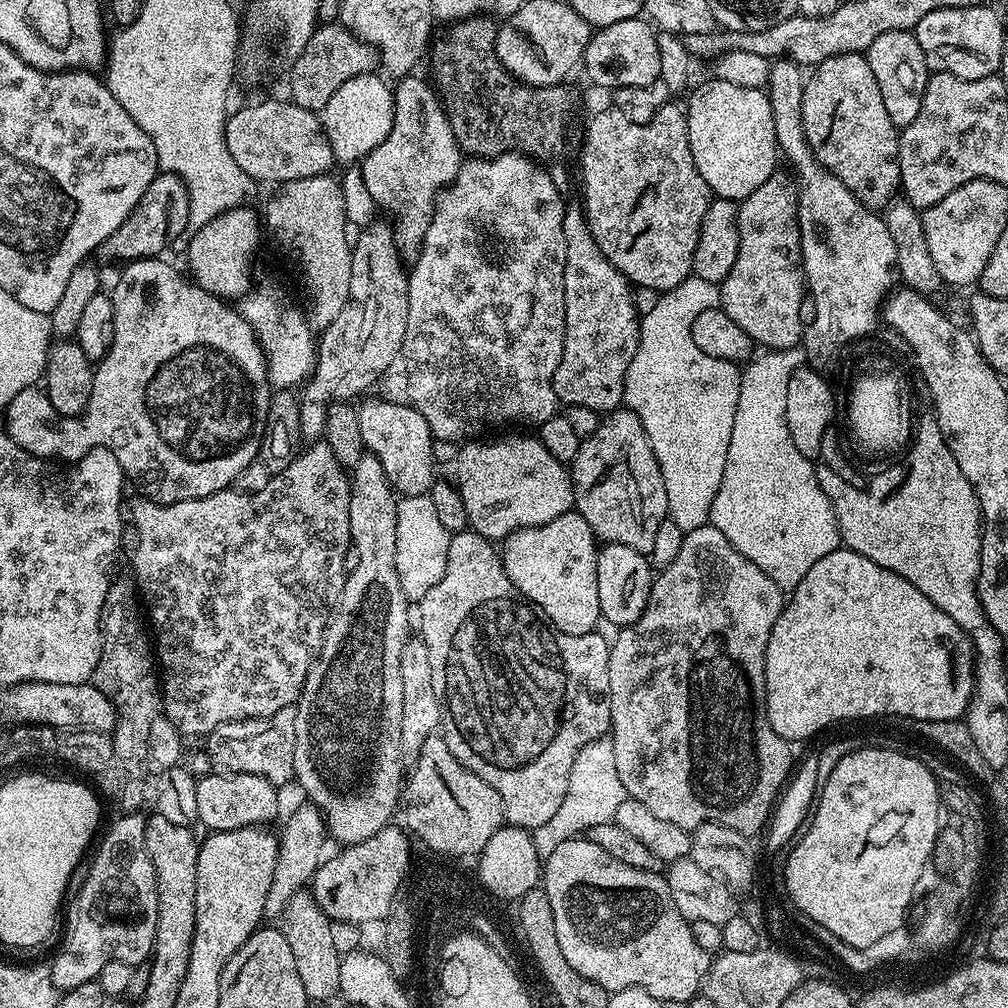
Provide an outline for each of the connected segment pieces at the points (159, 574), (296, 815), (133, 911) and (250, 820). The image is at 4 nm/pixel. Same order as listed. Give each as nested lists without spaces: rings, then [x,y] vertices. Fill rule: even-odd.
[[[312,442],[307,445],[308,449],[301,451],[298,458],[292,458],[283,465],[284,468],[280,473],[278,471],[271,477],[269,484],[257,492],[242,493],[237,490],[225,490],[222,492],[215,492],[209,496],[203,496],[197,500],[179,500],[173,504],[158,504],[154,500],[147,498],[139,498],[132,504],[132,520],[136,523],[136,553],[132,556],[131,575],[136,581],[136,591],[139,599],[142,601],[143,611],[146,613],[147,623],[150,625],[151,635],[154,637],[154,656],[158,661],[159,671],[162,673],[162,712],[168,717],[168,720],[177,728],[180,735],[184,738],[189,736],[200,736],[200,738],[207,737],[209,732],[213,732],[218,726],[222,726],[226,722],[234,722],[235,720],[250,720],[258,721],[264,719],[265,716],[273,716],[278,710],[283,708],[291,708],[301,698],[304,691],[304,683],[308,678],[308,672],[312,665],[317,662],[320,655],[321,648],[324,644],[325,629],[328,627],[330,613],[337,606],[337,601],[343,593],[344,582],[338,580],[345,580],[346,567],[344,568],[344,555],[349,555],[351,540],[350,532],[350,494],[351,486],[349,480],[334,480],[328,478],[328,472],[332,472],[332,468],[338,472],[339,462],[336,461],[334,450],[330,448],[326,442]]]
[[[307,802],[289,814],[284,829],[278,832],[276,865],[270,878],[270,890],[266,894],[265,917],[280,917],[284,913],[286,902],[290,902],[290,898],[294,898],[296,892],[309,885],[326,856],[324,838],[326,839],[325,817],[312,802]]]
[[[139,811],[127,814],[117,815],[117,820],[113,822],[112,829],[104,836],[104,841],[100,844],[100,849],[96,852],[96,857],[92,860],[92,865],[88,868],[88,877],[84,880],[84,885],[80,888],[80,897],[76,900],[76,905],[68,912],[68,929],[64,932],[64,941],[60,944],[60,949],[56,952],[56,957],[50,963],[50,975],[52,978],[53,989],[66,993],[74,986],[82,986],[86,982],[96,980],[100,975],[102,966],[106,966],[106,962],[117,960],[118,962],[126,962],[127,964],[137,966],[143,965],[145,961],[152,955],[152,948],[156,945],[156,923],[158,922],[158,894],[156,893],[156,875],[154,874],[154,866],[150,862],[150,858],[146,854],[146,842],[144,841],[144,821],[145,817]]]
[[[228,772],[224,776],[200,776],[196,782],[198,794],[197,820],[206,824],[212,832],[229,832],[239,828],[254,828],[267,825],[267,820],[276,816],[280,808],[280,796],[277,785],[266,778],[246,774],[245,772]]]

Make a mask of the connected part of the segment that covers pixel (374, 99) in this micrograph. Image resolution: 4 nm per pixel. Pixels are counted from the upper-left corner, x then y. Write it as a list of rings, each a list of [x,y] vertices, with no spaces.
[[[363,72],[361,76],[342,82],[342,86],[334,90],[330,102],[326,102],[322,113],[323,130],[340,164],[363,161],[390,134],[396,113],[396,98],[390,84],[387,84],[389,81],[383,75],[376,75]]]

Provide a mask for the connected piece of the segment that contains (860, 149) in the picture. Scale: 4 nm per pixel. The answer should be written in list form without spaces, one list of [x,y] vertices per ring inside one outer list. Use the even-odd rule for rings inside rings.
[[[847,52],[831,56],[829,60],[815,65],[811,72],[805,79],[802,94],[802,126],[818,162],[836,175],[867,208],[887,209],[900,188],[900,142],[898,129],[892,123],[890,114],[886,114],[882,90],[878,90],[878,82],[874,79],[874,70],[870,70],[867,55]]]

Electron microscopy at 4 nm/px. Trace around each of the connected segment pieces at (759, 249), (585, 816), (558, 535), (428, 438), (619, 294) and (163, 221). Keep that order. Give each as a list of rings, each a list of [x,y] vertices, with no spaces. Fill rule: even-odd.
[[[779,178],[762,182],[758,190],[738,204],[738,258],[730,266],[724,283],[719,285],[720,304],[729,316],[761,349],[795,348],[801,343],[805,321],[800,321],[800,307],[806,304],[804,259],[800,256],[800,222],[796,218],[798,188],[795,183],[783,184]]]
[[[603,736],[592,740],[586,747],[580,748],[578,755],[575,756],[574,766],[568,775],[567,794],[562,804],[558,806],[557,813],[542,826],[532,830],[531,838],[536,853],[541,859],[548,859],[562,842],[573,839],[596,825],[611,823],[616,817],[618,807],[627,798],[627,792],[622,786],[615,765],[611,739]]]
[[[569,510],[536,528],[511,532],[503,541],[502,559],[510,582],[514,582],[516,589],[552,621],[553,628],[566,634],[586,634],[593,631],[601,616],[597,551],[598,538],[586,518]]]
[[[368,400],[359,405],[364,447],[382,464],[386,478],[401,497],[422,496],[434,483],[432,444],[434,437],[426,418],[411,403],[395,404],[392,400]]]
[[[565,207],[564,237],[564,349],[552,385],[561,405],[586,406],[607,414],[621,407],[624,379],[640,341],[634,288],[598,250],[583,207]]]
[[[165,171],[157,173],[135,210],[124,220],[122,226],[104,241],[102,252],[110,258],[125,259],[126,262],[157,257],[163,253],[161,251],[168,240],[172,216],[176,214],[186,216],[188,212],[188,191],[179,176]]]

